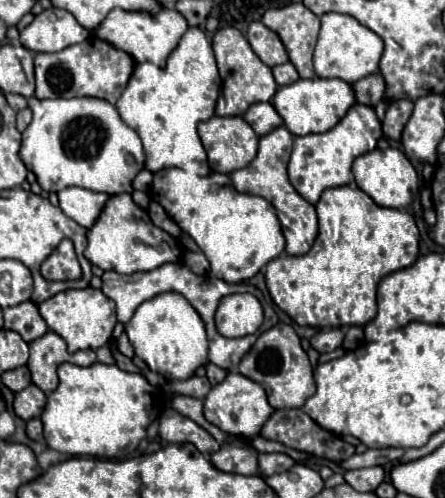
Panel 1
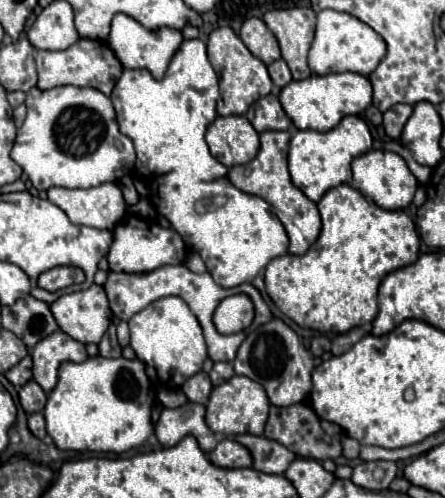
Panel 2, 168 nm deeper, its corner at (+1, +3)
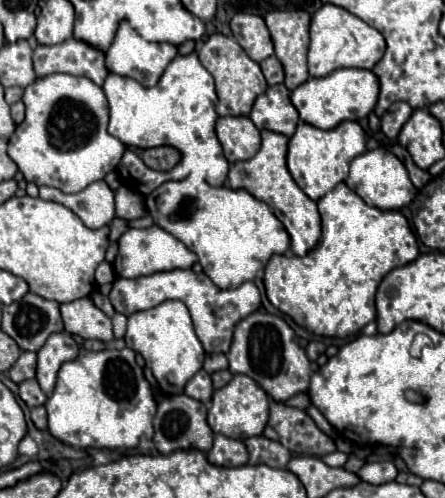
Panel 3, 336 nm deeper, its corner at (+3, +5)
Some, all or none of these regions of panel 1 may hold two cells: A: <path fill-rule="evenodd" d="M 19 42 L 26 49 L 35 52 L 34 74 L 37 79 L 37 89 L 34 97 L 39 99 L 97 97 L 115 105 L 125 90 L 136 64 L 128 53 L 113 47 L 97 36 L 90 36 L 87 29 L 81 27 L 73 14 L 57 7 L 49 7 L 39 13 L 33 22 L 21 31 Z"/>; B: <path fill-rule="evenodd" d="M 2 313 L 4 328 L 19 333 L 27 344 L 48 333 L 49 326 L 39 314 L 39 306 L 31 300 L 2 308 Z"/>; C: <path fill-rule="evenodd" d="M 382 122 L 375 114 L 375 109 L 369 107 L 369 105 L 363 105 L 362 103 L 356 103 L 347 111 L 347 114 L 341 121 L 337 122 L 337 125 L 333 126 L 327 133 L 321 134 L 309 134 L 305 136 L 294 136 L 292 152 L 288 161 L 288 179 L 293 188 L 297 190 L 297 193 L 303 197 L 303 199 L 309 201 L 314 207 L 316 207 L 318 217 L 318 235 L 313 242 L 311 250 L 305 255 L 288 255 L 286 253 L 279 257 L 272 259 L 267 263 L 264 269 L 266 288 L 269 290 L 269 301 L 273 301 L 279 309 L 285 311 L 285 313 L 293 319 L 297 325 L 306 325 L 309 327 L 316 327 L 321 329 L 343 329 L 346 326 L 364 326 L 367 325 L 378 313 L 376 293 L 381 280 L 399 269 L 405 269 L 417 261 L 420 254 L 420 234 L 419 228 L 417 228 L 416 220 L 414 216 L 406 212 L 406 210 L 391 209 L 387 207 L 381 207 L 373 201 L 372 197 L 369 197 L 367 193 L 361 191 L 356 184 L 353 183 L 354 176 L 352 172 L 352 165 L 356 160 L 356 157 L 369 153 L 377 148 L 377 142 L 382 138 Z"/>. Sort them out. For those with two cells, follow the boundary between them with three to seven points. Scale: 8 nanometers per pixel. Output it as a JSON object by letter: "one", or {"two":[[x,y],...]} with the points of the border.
{"A":{"two":[[90,36],[61,50],[35,52]]},"B":"one","C":{"two":[[352,183],[327,188],[320,195],[315,205]]}}

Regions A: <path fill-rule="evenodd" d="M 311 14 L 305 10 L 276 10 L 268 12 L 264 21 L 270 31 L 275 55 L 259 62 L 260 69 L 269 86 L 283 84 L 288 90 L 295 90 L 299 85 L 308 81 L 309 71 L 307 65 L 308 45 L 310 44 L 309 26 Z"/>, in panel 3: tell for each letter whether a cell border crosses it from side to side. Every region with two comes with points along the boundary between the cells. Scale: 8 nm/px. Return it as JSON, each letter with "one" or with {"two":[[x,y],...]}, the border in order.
{"A":{"two":[[275,54],[283,68],[284,82]]}}

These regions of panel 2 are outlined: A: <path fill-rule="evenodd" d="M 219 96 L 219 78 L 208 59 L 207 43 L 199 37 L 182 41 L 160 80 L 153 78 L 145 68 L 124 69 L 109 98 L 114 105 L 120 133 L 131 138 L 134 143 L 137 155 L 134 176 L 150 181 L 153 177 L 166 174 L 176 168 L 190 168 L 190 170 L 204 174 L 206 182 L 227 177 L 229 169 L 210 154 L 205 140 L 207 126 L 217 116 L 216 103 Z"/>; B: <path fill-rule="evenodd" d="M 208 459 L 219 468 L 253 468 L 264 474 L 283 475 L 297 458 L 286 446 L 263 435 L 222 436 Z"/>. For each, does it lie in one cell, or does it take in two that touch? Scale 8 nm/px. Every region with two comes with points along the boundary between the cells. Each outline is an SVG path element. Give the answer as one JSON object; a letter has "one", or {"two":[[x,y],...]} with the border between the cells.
{"A":"one","B":{"two":[[231,437],[245,447],[251,456],[253,466]]}}

